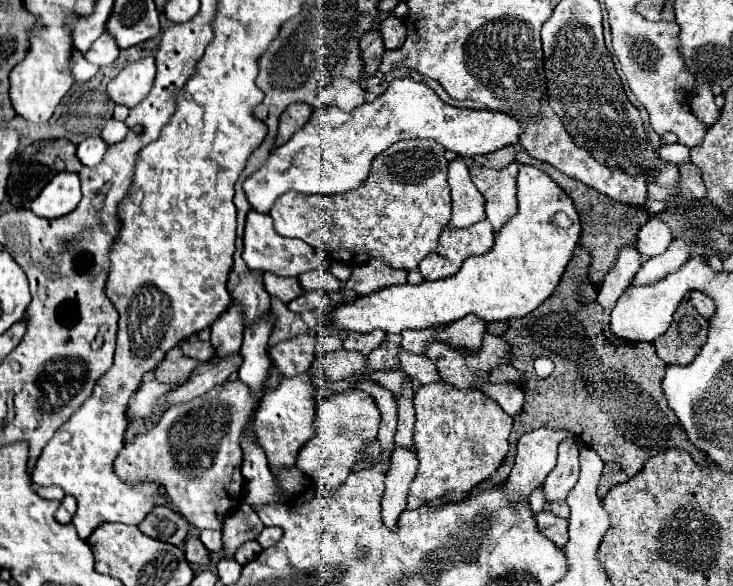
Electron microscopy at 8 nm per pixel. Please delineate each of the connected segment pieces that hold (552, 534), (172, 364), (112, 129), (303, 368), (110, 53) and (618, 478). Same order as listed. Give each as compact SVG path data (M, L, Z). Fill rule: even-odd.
M540 511L534 515L536 525L542 535L552 539L558 547L564 547L568 543L568 521L556 517L552 511Z
M164 357L162 363L154 369L154 375L156 375L156 381L160 383L168 383L168 385L182 385L192 369L196 367L196 361L194 359L186 359L186 357L180 357L176 361Z
M110 117L108 121L106 121L106 125L104 125L104 129L102 129L102 139L106 139L106 143L108 145L114 145L114 143L118 143L118 141L122 141L124 137L126 137L126 133L128 133L128 127L126 127L126 123L124 121L120 121L120 119L114 119L114 117Z
M298 335L298 339L290 339L286 343L270 347L272 363L276 369L280 369L284 377L306 373L310 369L314 353L316 353L316 339L310 335Z
M100 35L92 47L84 53L84 59L96 67L104 67L104 65L110 65L116 57L118 57L118 47L114 43L114 39L110 39L110 35Z
M606 463L606 465L604 465L602 479L600 479L600 483L598 483L598 497L600 497L601 500L604 499L606 493L608 493L614 485L618 485L618 483L622 483L622 481L626 481L626 479L630 479L630 477L622 471L620 463Z

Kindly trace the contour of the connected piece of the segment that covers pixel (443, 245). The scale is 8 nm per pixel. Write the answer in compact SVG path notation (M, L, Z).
M486 219L466 229L452 229L450 225L444 225L438 237L438 247L422 259L418 269L424 281L432 281L434 277L450 277L470 255L490 251L492 243L494 231Z

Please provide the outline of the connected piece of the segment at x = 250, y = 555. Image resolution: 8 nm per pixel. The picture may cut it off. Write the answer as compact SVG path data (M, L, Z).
M248 541L248 543L244 543L244 545L236 551L234 559L236 559L238 563L246 565L246 563L248 563L248 561L252 561L260 551L262 551L262 547L258 547L258 543L256 543L256 541Z

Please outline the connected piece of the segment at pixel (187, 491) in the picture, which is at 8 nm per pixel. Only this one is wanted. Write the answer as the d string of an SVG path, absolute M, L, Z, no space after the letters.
M240 379L226 381L208 391L208 395L166 409L150 431L134 435L132 441L126 441L114 461L114 473L132 485L154 481L166 489L168 501L192 527L222 531L226 515L230 509L238 509L238 497L244 495L244 477L240 471L242 449L238 445L238 431L242 431L242 419L246 419L246 415L250 415L250 391L246 391L246 385Z

